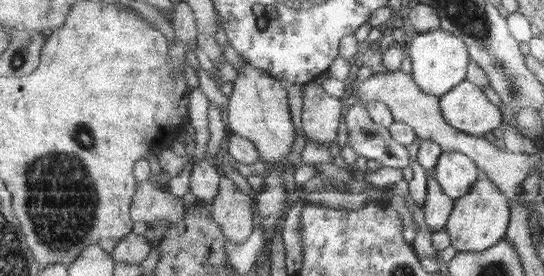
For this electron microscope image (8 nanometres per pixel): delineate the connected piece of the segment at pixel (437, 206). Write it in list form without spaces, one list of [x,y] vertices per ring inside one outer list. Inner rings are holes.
[[[435,178],[427,180],[427,200],[423,206],[426,224],[432,232],[442,232],[454,211],[455,200],[446,195]]]

